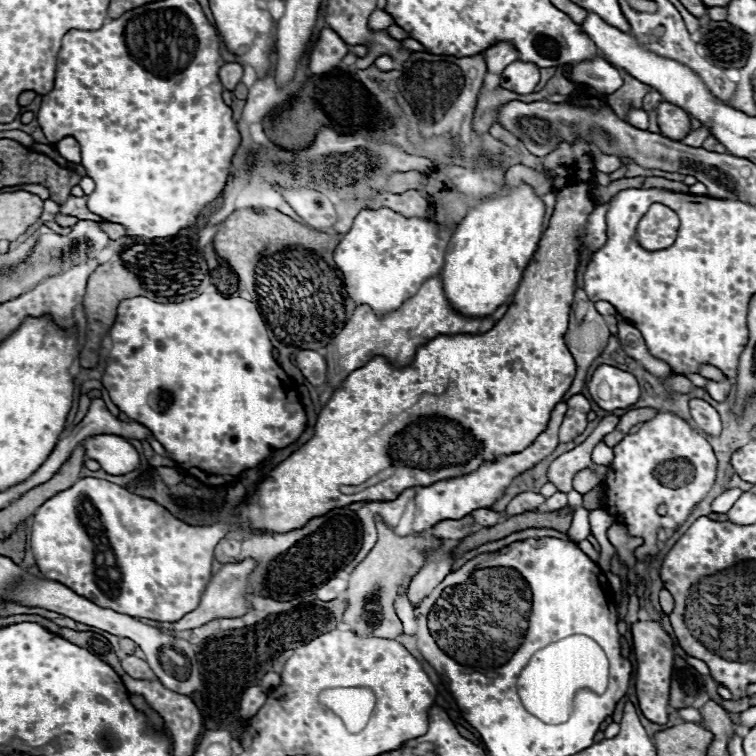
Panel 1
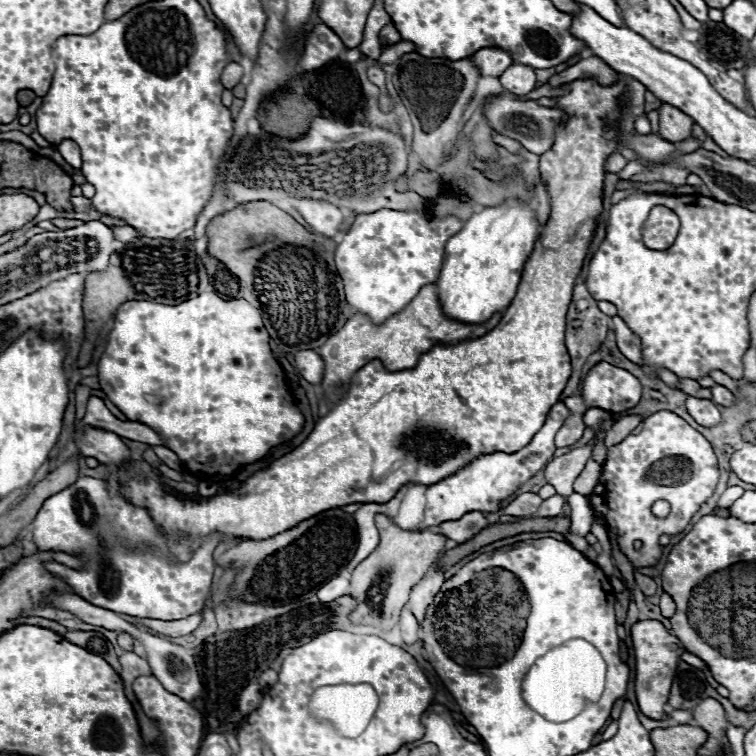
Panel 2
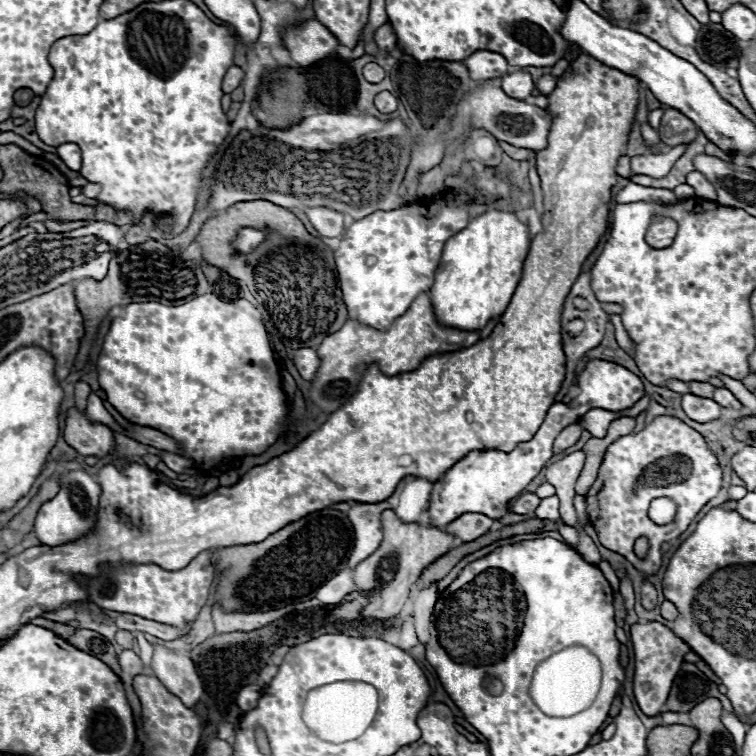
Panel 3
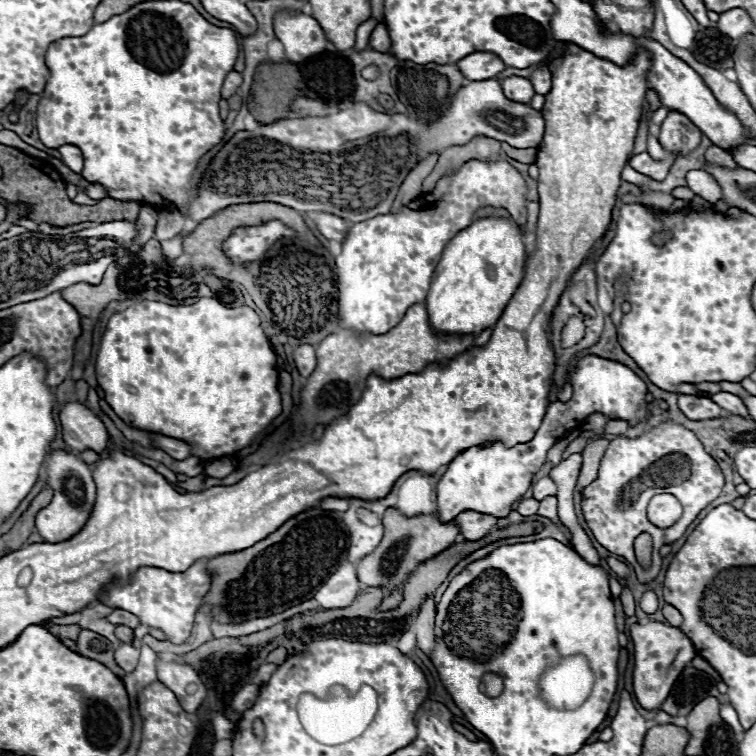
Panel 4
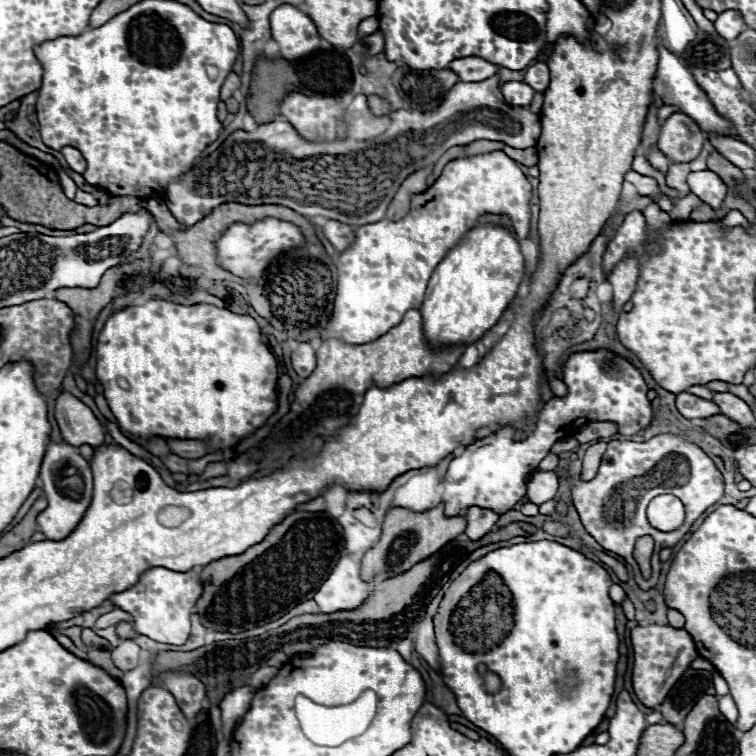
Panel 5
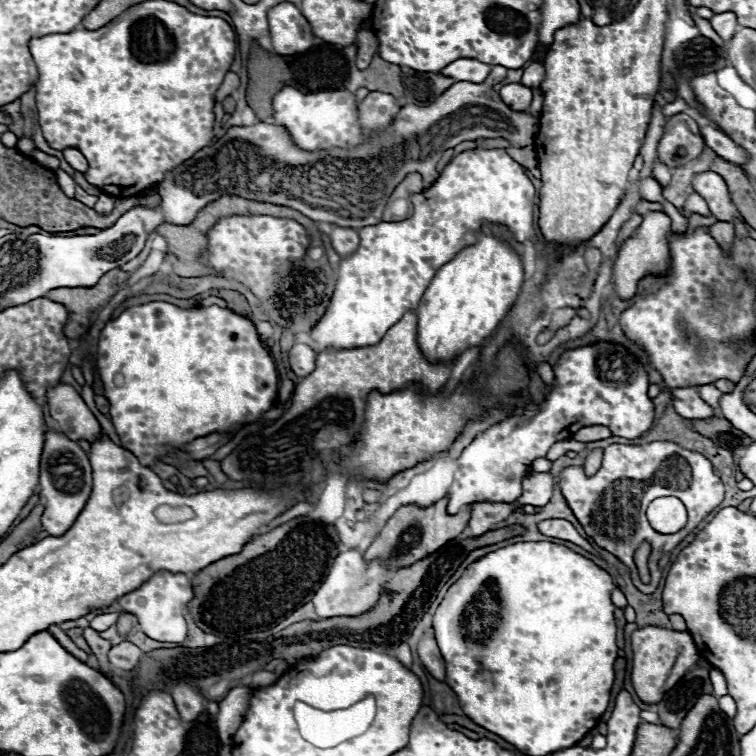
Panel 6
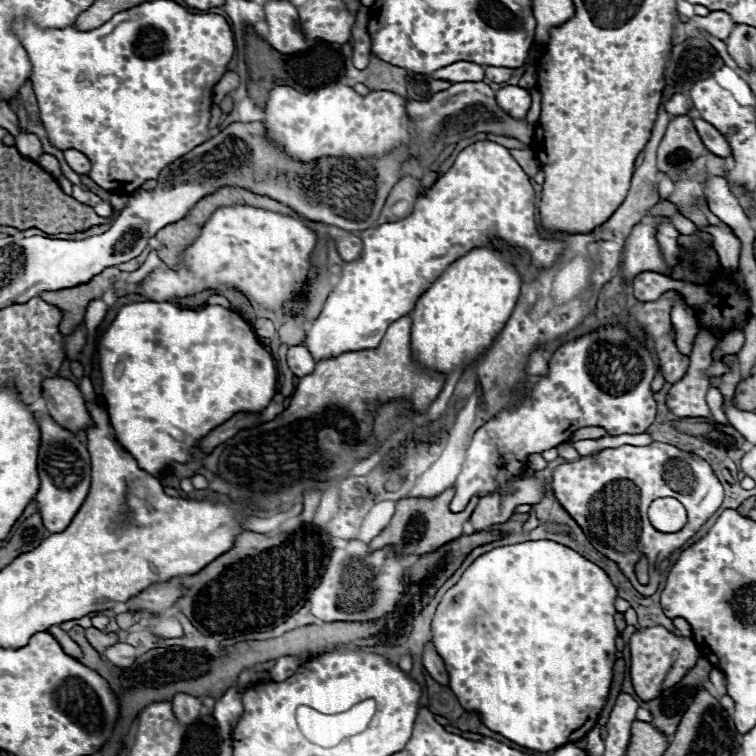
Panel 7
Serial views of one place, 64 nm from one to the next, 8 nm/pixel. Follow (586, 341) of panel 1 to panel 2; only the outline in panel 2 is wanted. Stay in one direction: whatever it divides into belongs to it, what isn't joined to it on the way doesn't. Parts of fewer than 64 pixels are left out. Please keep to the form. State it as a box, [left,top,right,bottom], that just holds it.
[560,284,610,400]

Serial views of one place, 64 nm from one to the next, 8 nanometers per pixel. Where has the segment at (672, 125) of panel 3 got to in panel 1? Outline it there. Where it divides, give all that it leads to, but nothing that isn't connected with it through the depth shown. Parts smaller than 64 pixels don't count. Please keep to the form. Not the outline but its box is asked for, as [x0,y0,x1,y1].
[656,102,690,140]

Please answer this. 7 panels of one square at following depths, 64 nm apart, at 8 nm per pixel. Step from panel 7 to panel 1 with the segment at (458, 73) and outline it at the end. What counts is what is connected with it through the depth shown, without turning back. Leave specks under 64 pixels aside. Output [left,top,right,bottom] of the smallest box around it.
[482,42,518,74]

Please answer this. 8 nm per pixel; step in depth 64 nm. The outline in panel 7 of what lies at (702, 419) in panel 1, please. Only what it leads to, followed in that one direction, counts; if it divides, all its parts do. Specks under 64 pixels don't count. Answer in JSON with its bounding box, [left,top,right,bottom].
[666,328,718,418]

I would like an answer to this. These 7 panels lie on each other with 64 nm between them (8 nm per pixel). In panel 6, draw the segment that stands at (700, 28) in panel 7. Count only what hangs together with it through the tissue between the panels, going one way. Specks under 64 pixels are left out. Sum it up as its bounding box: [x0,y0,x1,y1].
[708,12,738,40]

